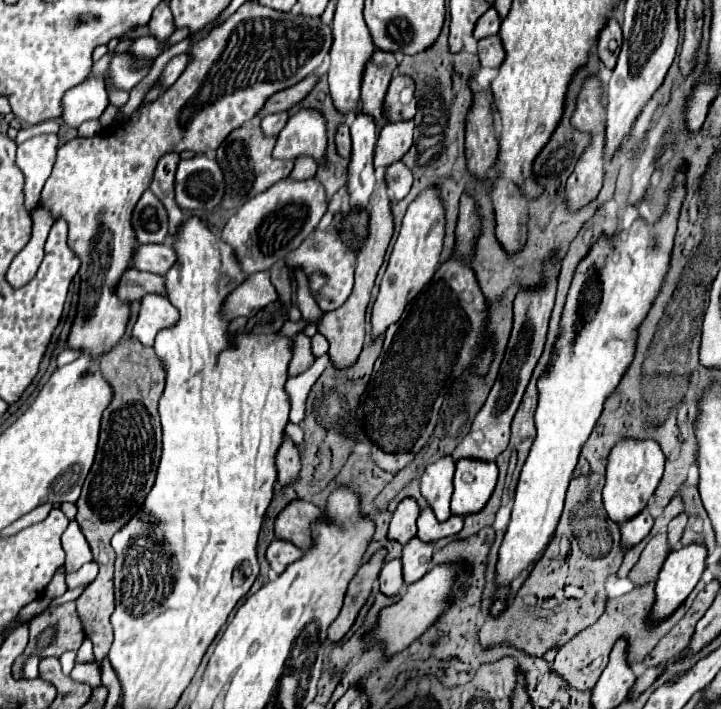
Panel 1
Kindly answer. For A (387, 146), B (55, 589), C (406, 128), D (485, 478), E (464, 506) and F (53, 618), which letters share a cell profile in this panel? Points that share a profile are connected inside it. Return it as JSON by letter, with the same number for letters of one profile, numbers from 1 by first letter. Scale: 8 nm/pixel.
{"A":1,"B":2,"C":1,"D":3,"E":3,"F":4}

